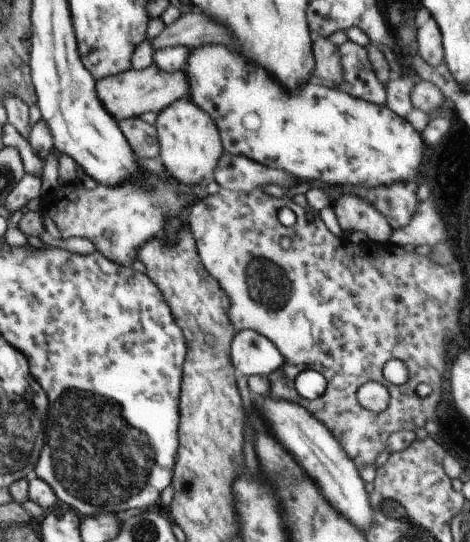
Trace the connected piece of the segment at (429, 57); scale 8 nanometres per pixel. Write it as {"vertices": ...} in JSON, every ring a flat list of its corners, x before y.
{"vertices":[[430,16,416,32,417,54,429,66,436,67,444,63,443,37,435,19]]}

